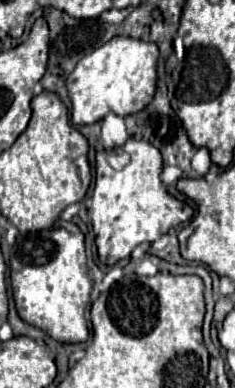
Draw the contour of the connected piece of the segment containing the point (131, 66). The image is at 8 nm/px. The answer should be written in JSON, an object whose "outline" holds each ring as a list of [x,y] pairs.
{"outline":[[[115,36],[101,48],[83,56],[67,78],[73,124],[93,124],[103,120],[109,112],[129,116],[143,110],[155,94],[157,58],[159,50],[153,42],[125,36]]]}

